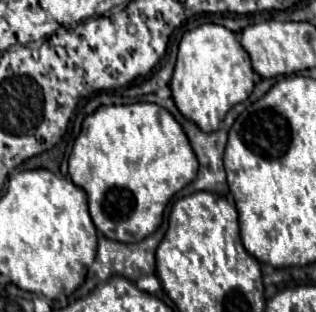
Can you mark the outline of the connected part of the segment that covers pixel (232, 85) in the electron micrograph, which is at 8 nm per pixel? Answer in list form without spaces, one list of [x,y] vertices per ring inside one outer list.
[[[202,24],[182,36],[170,88],[178,110],[186,118],[196,122],[202,130],[218,130],[226,112],[252,94],[254,70],[248,52],[232,30],[218,24]]]

